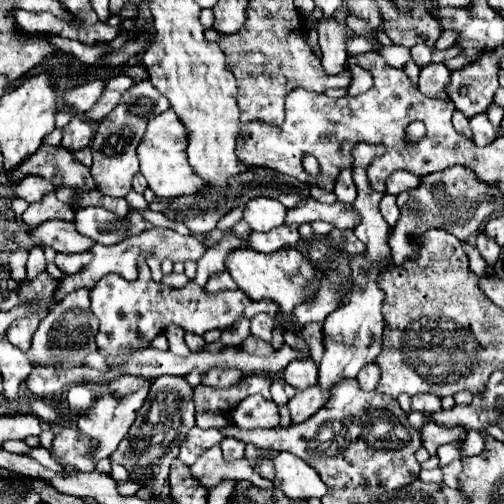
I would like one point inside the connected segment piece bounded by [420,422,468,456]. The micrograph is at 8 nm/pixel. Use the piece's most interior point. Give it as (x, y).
(432, 435)

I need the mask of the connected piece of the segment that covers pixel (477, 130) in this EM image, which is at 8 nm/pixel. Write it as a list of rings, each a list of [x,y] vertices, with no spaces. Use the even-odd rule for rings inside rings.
[[[476,114],[474,118],[470,118],[470,128],[472,128],[472,140],[478,146],[488,146],[498,136],[498,130],[490,124],[486,114]]]

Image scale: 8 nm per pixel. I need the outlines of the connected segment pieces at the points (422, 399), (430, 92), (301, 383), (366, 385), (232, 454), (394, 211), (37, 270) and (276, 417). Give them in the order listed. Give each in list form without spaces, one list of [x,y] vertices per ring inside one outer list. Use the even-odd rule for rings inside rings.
[[[418,394],[412,398],[412,410],[424,412],[424,414],[432,414],[432,412],[440,412],[442,404],[438,396],[432,394]]]
[[[430,64],[420,70],[420,82],[418,88],[424,92],[424,96],[436,96],[440,100],[448,100],[446,86],[448,86],[450,70],[444,64]]]
[[[312,358],[306,360],[294,360],[288,364],[288,368],[282,372],[286,384],[294,386],[296,390],[304,390],[308,386],[314,386],[318,380],[318,364]]]
[[[368,364],[368,366],[364,366],[364,368],[358,372],[356,380],[358,380],[360,388],[364,388],[364,390],[374,390],[374,388],[378,386],[378,380],[380,380],[380,368],[378,368],[376,364]]]
[[[224,438],[222,440],[222,452],[224,452],[224,460],[236,460],[244,456],[244,448],[246,444],[236,440],[236,438]]]
[[[384,194],[382,202],[380,202],[380,212],[382,212],[384,220],[386,220],[390,226],[396,226],[398,216],[400,216],[400,208],[396,206],[396,196]]]
[[[40,246],[30,248],[30,256],[28,256],[28,278],[34,278],[34,276],[42,274],[44,270],[46,270],[44,250]]]
[[[260,394],[248,396],[232,410],[232,420],[238,428],[276,428],[280,422],[280,410],[276,402],[264,400]]]

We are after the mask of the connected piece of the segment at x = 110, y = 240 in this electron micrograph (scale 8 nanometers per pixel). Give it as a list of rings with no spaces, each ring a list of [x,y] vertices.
[[[82,208],[76,212],[76,230],[94,242],[112,246],[128,236],[136,236],[150,228],[150,224],[138,214],[130,212],[126,218],[116,218],[104,208]]]

